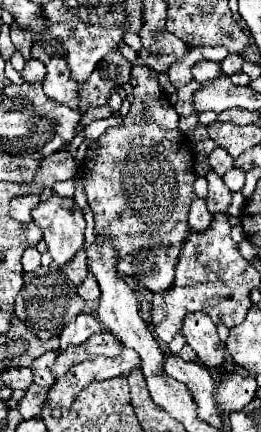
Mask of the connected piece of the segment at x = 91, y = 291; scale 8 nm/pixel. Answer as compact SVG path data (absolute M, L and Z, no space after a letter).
M92 274L86 276L86 280L82 280L82 284L76 288L76 292L86 300L86 302L94 302L100 298L100 288L96 284L96 278Z

